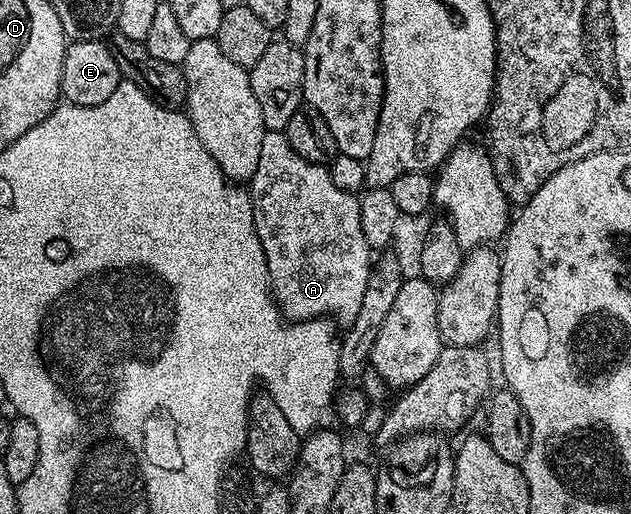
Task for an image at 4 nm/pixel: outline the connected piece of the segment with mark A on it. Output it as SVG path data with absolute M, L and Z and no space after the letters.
M265 130L262 137L262 157L258 157L258 169L250 180L250 194L254 209L254 229L258 233L258 241L262 245L262 253L266 257L268 281L272 288L272 297L280 314L288 321L303 321L305 319L322 319L331 317L337 324L347 325L358 317L358 309L362 309L362 293L366 293L366 281L372 272L374 262L373 248L369 247L366 237L362 237L362 217L360 216L360 200L356 195L346 193L330 181L327 166L311 163L303 159L288 143L288 136L284 131Z

